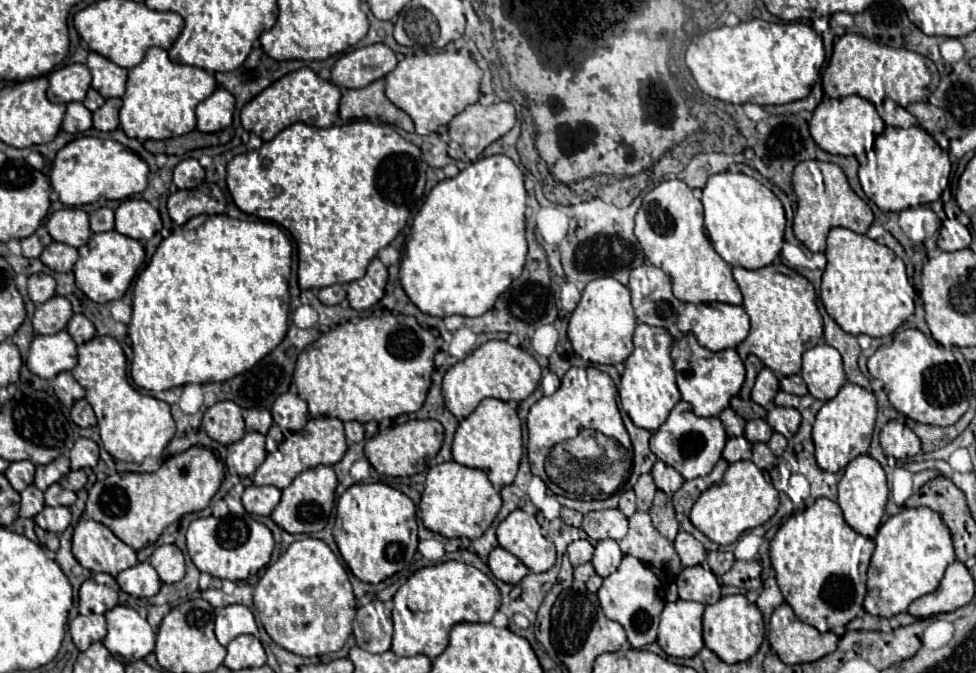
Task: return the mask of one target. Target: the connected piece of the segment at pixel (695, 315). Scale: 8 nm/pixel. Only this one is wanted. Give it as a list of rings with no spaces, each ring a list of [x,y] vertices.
[[[712,302],[712,304],[686,304],[684,312],[678,318],[678,330],[688,334],[692,332],[700,346],[708,348],[708,350],[726,350],[726,348],[736,348],[750,330],[750,318],[744,312],[742,306],[732,306],[732,304],[720,304],[720,302]]]

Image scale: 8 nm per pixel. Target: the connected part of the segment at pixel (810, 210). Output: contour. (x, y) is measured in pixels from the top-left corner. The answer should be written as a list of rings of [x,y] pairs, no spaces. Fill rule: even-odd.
[[[817,160],[800,162],[794,168],[792,186],[794,186],[794,192],[798,196],[798,208],[796,208],[793,220],[794,236],[810,252],[824,252],[826,236],[828,236],[828,230],[832,226],[842,226],[842,228],[848,228],[848,230],[858,232],[858,234],[866,234],[866,230],[870,228],[872,210],[850,188],[846,174],[842,172],[840,166],[828,164],[828,162],[818,162]]]

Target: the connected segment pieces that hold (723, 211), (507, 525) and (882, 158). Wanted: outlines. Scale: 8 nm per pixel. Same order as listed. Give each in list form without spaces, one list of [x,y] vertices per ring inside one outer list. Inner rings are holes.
[[[742,172],[712,174],[702,190],[704,226],[714,250],[730,264],[758,270],[774,262],[784,242],[786,216],[770,188]]]
[[[524,510],[510,512],[496,528],[500,546],[520,558],[530,572],[546,572],[554,560],[554,544],[542,532],[538,520]]]
[[[886,126],[884,132],[874,140],[874,148],[866,154],[866,163],[860,164],[858,177],[868,200],[872,200],[882,212],[902,212],[906,208],[930,204],[941,198],[948,186],[950,172],[951,162],[948,152],[942,150],[924,128],[910,126],[908,130],[904,130],[904,128]]]

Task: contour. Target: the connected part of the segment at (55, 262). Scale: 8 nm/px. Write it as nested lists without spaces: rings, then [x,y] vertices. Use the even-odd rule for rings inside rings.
[[[52,242],[42,252],[40,260],[54,272],[72,272],[74,262],[78,260],[78,252],[72,246],[66,246],[62,242]]]

